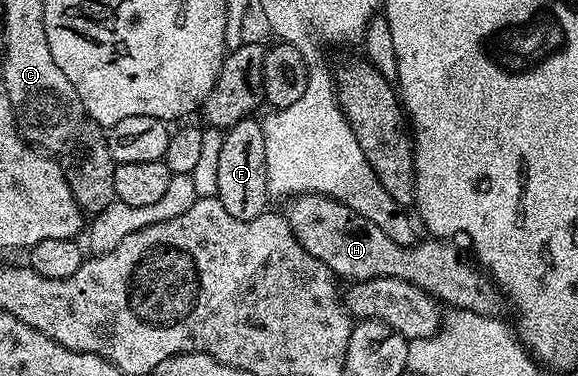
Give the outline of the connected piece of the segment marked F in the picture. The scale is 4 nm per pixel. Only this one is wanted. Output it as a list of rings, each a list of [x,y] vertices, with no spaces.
[[[257,119],[241,120],[236,126],[225,129],[223,145],[220,149],[220,160],[217,163],[216,199],[232,214],[232,218],[251,220],[267,211],[268,193],[266,191],[266,159],[264,158],[264,130]]]

